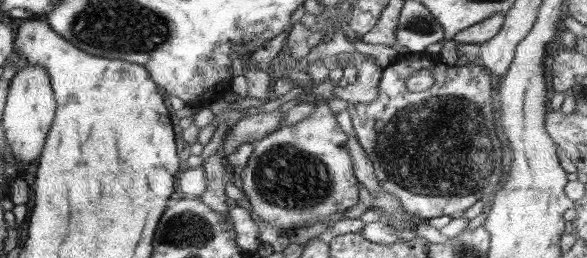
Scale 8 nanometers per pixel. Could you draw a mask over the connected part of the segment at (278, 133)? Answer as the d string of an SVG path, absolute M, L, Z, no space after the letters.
M320 103L311 115L295 125L281 126L254 143L249 161L236 175L239 188L251 203L251 216L261 231L262 221L292 234L300 227L323 221L335 212L343 213L359 203L359 181L355 177L353 159L347 149L348 135L337 123L336 114L325 103Z

